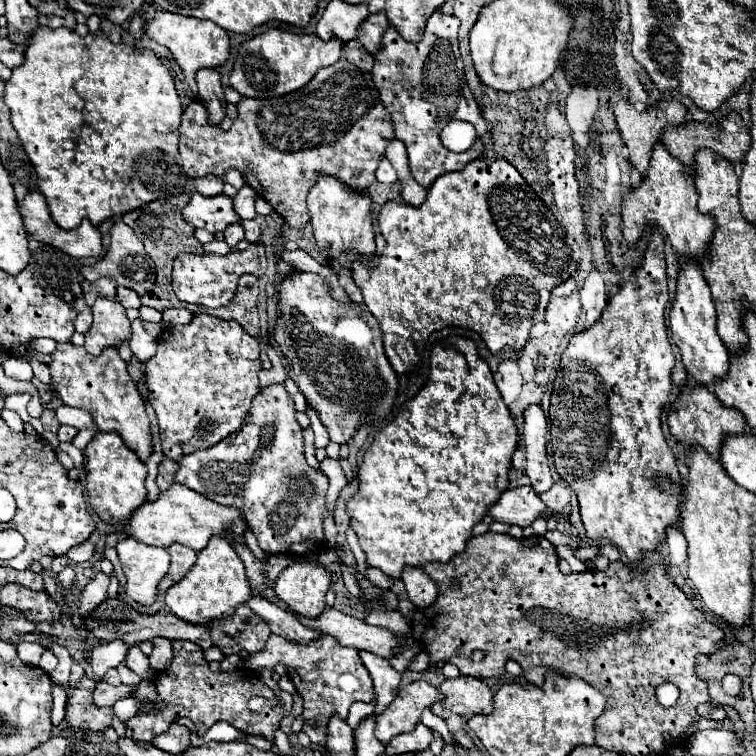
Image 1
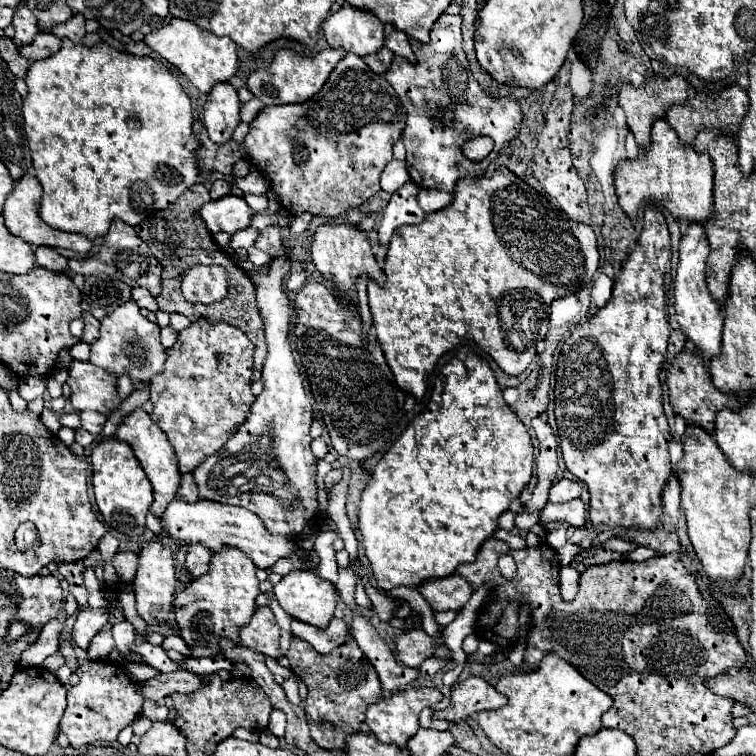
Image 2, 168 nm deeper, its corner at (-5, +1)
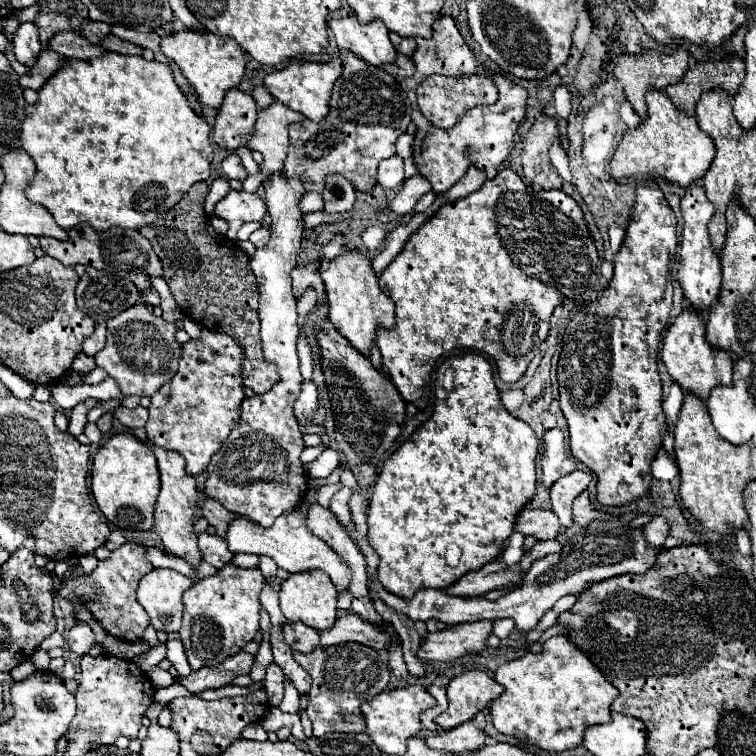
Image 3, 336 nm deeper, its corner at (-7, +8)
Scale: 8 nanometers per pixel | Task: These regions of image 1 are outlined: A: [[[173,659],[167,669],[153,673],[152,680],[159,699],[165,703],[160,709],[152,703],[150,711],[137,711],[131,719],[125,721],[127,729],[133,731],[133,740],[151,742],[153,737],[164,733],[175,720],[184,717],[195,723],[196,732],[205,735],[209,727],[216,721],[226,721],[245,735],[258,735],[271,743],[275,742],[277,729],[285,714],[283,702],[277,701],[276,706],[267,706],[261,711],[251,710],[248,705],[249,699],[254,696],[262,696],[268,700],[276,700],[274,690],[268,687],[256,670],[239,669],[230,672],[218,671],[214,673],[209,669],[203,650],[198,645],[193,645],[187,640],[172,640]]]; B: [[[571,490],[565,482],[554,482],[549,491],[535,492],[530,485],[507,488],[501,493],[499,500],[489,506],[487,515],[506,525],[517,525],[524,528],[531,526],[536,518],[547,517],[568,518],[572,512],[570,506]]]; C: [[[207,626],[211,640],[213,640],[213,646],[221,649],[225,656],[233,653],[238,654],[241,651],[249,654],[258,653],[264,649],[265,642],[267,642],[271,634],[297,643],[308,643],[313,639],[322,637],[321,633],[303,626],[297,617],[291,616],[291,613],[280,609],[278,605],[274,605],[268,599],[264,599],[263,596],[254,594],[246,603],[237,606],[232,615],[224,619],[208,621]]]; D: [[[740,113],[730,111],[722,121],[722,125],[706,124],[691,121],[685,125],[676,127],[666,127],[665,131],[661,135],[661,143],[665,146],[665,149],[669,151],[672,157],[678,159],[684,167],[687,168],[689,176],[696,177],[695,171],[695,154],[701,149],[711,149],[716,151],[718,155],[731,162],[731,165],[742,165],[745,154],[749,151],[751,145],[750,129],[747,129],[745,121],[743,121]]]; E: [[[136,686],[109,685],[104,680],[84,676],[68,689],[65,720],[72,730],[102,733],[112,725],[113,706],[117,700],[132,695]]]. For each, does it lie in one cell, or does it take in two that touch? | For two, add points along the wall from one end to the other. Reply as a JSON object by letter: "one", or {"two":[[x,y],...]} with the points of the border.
{"A":"one","B":{"two":[[539,494],[538,498],[540,501],[551,511],[560,511],[567,504],[569,505]]},"C":{"two":[[245,604],[266,624],[272,633]]},"D":"one","E":{"two":[[98,680],[92,691],[91,700],[99,706],[112,707]]}}

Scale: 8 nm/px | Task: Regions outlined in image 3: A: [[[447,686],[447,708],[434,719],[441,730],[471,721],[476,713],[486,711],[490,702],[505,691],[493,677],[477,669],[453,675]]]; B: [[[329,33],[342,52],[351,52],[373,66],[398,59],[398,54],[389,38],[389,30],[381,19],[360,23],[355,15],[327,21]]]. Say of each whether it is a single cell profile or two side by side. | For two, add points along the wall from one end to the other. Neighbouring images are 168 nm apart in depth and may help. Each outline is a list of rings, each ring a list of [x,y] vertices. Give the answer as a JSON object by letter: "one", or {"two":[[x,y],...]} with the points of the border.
{"A":"one","B":"one"}

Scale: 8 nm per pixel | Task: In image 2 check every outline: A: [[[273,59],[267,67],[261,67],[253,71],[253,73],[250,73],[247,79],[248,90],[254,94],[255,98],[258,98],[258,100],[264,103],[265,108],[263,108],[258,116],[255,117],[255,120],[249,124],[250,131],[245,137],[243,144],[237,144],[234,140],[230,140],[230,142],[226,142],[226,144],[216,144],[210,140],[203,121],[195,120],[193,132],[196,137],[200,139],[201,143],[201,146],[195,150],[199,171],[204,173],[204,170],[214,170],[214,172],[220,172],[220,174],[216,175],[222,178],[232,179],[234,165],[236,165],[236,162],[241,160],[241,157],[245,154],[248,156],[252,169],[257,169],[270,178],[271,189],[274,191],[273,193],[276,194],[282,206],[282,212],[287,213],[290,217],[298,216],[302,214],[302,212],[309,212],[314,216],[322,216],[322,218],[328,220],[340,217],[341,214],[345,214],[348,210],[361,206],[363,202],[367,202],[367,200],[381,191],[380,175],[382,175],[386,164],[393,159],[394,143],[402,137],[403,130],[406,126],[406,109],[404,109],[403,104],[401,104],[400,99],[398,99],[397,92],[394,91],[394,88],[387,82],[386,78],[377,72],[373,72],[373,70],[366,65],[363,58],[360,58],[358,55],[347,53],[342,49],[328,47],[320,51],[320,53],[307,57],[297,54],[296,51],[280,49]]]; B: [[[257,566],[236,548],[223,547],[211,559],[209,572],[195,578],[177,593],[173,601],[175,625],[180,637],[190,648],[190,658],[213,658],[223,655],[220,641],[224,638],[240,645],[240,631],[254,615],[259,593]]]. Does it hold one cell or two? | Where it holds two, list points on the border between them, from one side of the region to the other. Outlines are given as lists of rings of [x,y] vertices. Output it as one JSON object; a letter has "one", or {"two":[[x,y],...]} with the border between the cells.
{"A":{"two":[[347,53],[330,72],[325,84],[312,97],[301,103],[265,106]]},"B":"one"}

